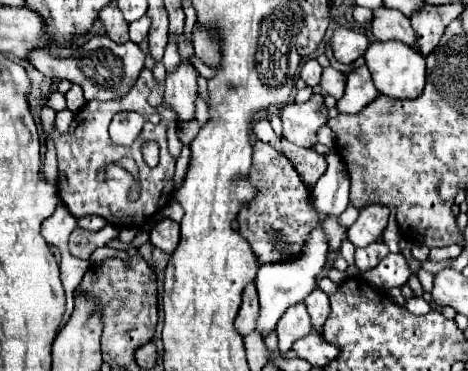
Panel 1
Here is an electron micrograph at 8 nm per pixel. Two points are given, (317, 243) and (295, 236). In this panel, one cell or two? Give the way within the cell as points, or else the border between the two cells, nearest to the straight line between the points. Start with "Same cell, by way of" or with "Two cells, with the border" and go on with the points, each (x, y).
Two cells, with the border (260, 264), (286, 262), (299, 257), (306, 239), (320, 225)

